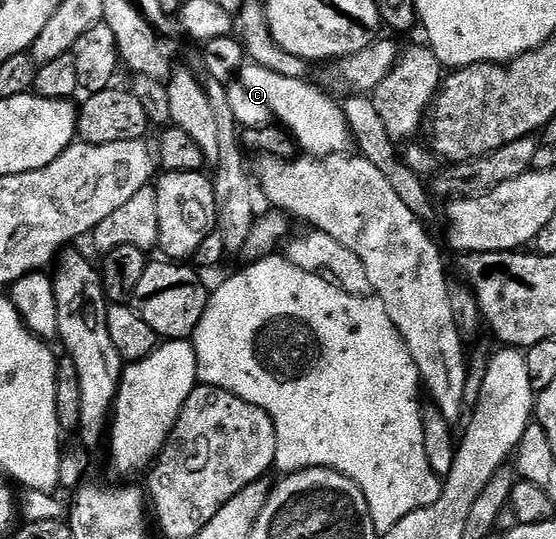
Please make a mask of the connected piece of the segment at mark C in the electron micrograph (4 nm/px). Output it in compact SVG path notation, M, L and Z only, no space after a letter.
M247 63L242 66L238 76L229 82L228 103L232 105L232 112L238 120L239 126L250 129L258 126L269 126L271 122L277 123L294 141L295 139L298 140L298 145L302 148L301 152L305 156L321 159L345 154L349 150L346 148L351 148L352 138L349 124L343 113L343 106L310 84L309 80L290 79L287 76L276 74L275 71L270 71L266 67Z

